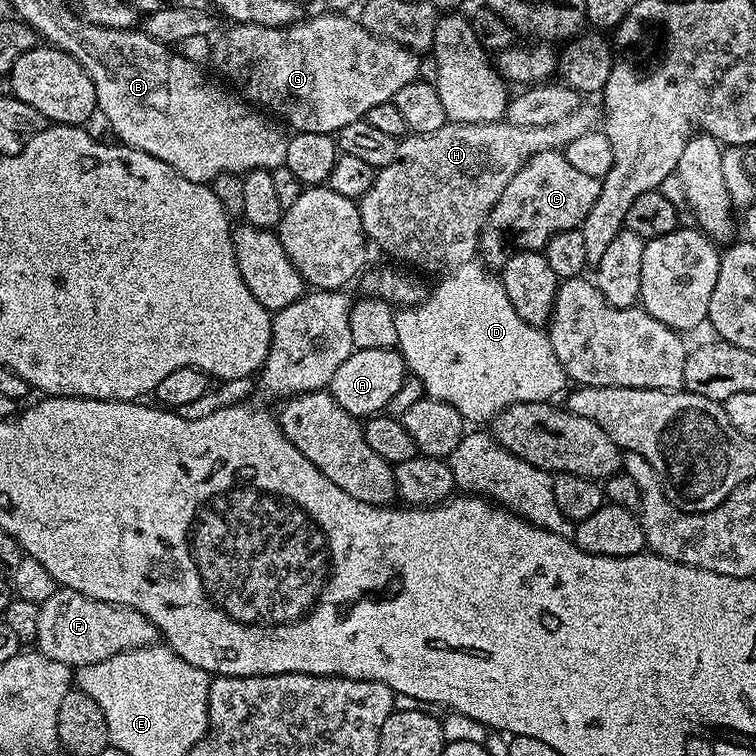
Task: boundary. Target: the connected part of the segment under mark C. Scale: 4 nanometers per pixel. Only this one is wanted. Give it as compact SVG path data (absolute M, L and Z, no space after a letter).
M563 151L539 152L525 162L518 174L514 174L510 186L502 190L502 198L498 198L492 207L488 223L480 233L479 251L483 263L492 270L503 269L510 255L507 236L515 232L520 232L521 249L540 250L548 243L548 239L559 232L579 229L586 214L594 210L594 202L598 202L599 193L600 180L574 170Z

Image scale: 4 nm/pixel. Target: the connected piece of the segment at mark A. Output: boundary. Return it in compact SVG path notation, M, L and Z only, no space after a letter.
M357 348L334 370L334 378L328 383L327 391L350 415L367 418L383 413L388 403L402 390L406 379L406 365L396 348L382 350L362 350Z

